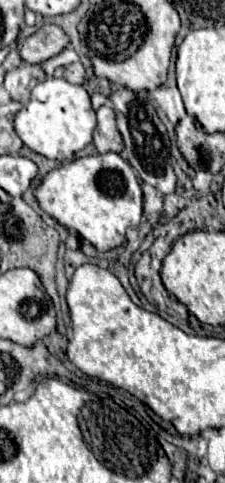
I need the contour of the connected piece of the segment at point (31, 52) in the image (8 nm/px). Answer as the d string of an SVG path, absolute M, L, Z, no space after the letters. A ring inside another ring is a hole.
M44 24L32 36L28 36L20 50L20 56L24 62L42 64L48 58L60 54L68 44L70 40L68 36L64 36L62 28L56 28L54 24Z

